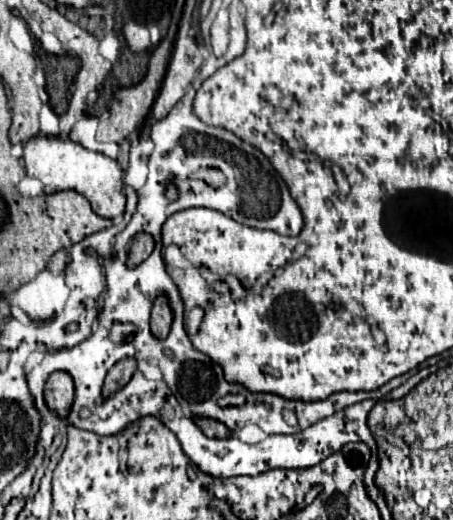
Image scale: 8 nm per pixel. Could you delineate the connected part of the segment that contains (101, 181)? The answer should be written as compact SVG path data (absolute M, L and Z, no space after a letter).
M35 136L23 142L23 162L27 176L35 176L43 182L45 194L75 190L83 194L93 206L93 212L103 218L119 218L125 210L123 168L105 154L87 150L69 138L61 140L59 136Z

